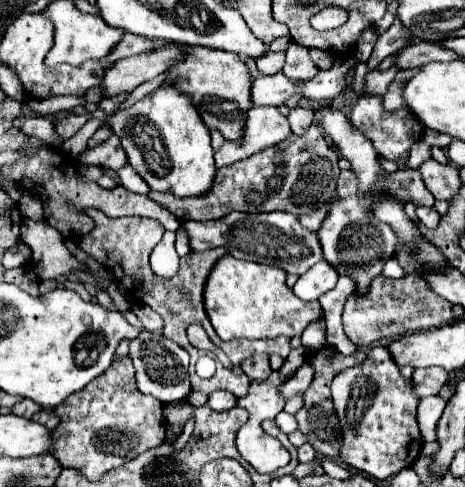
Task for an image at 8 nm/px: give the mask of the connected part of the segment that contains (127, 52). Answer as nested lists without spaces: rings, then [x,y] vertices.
[[[125,32],[123,38],[119,40],[119,44],[105,56],[107,64],[115,64],[117,60],[121,58],[127,58],[127,56],[137,56],[137,54],[143,54],[143,52],[149,52],[155,48],[155,42],[153,40],[147,40],[143,36],[135,36],[135,34],[129,34]]]

